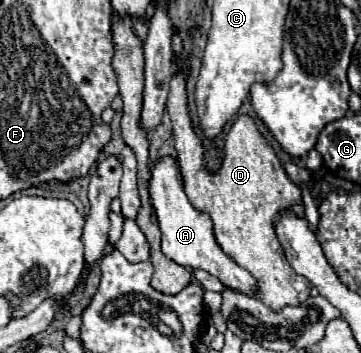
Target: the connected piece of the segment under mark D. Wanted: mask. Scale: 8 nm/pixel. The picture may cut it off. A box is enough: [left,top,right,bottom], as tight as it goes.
[166,65,310,311]

